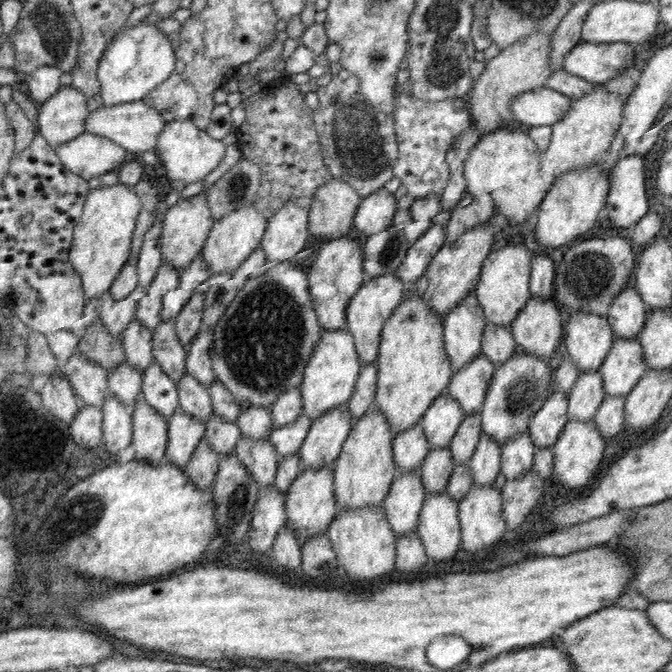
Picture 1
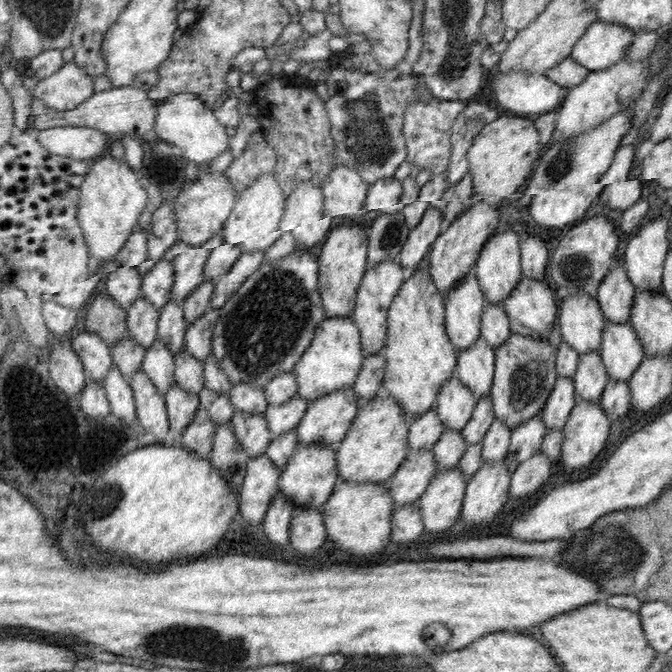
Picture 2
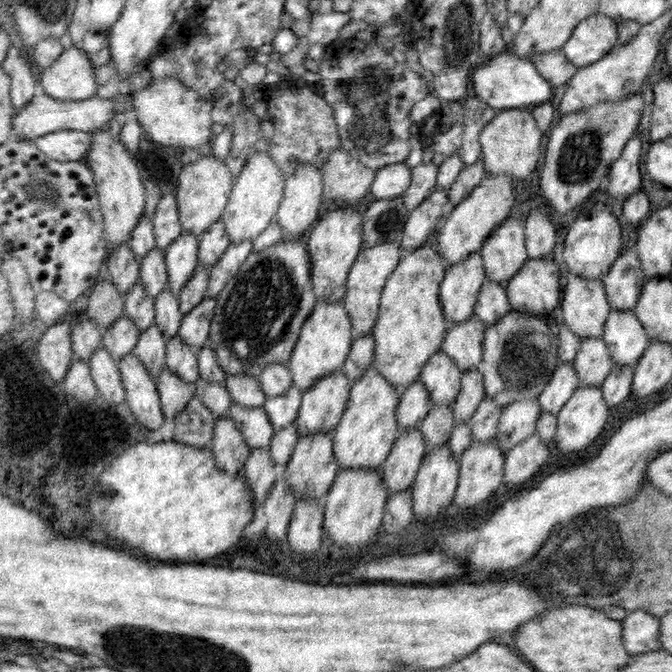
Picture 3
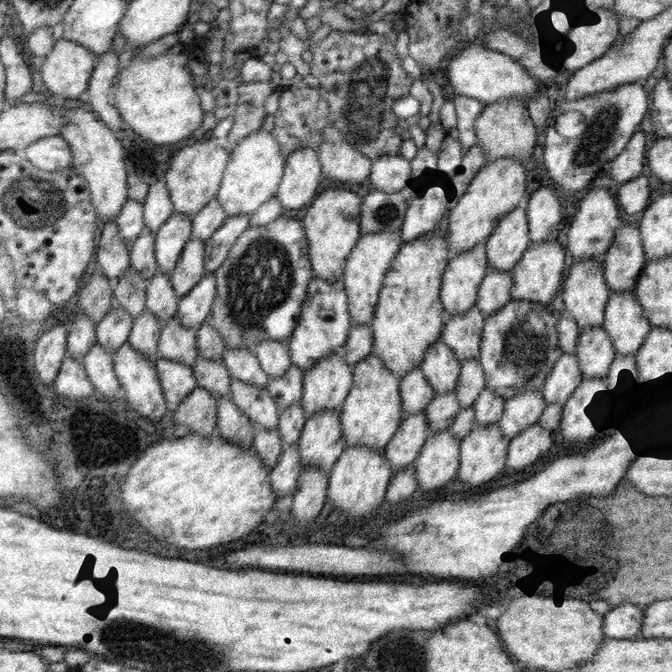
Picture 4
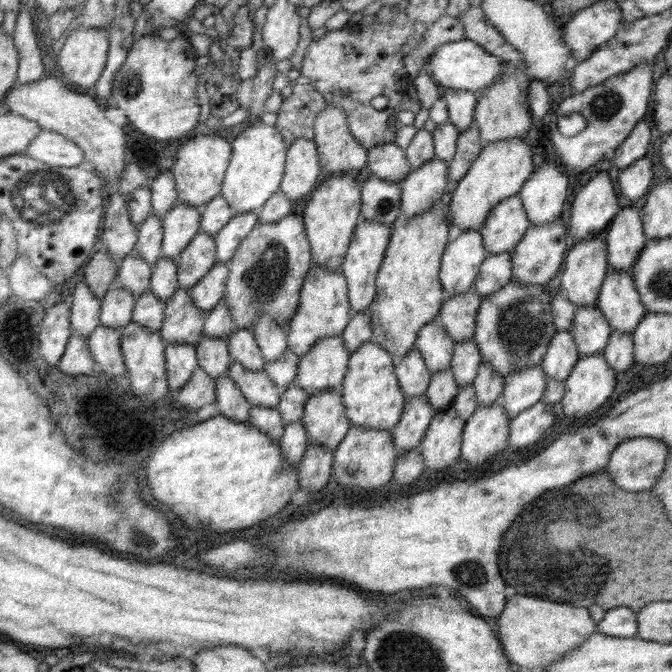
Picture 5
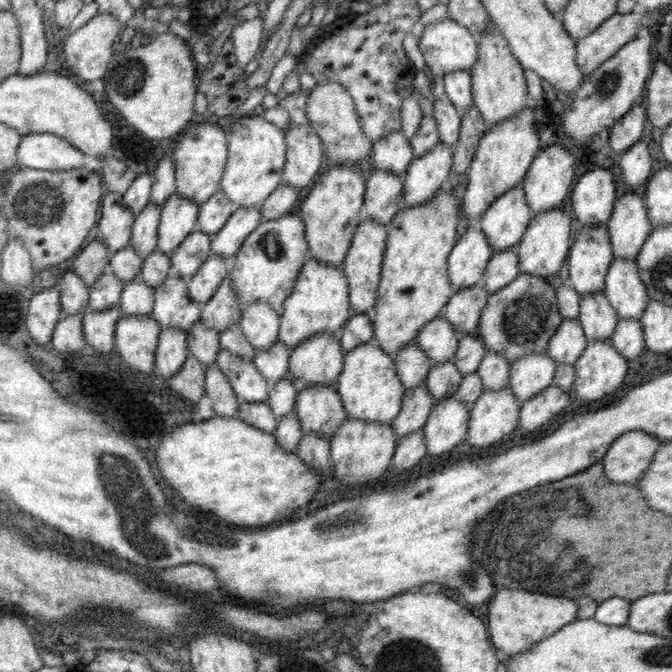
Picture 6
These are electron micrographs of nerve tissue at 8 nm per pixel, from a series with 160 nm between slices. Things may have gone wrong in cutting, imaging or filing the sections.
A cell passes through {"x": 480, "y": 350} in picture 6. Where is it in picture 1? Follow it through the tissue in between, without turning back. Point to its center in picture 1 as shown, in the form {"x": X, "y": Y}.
{"x": 461, "y": 448}

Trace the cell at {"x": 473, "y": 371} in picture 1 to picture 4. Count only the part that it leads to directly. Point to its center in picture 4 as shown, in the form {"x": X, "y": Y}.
{"x": 462, "y": 332}

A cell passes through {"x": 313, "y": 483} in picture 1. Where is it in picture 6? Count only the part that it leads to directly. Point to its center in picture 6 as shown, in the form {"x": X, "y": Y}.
{"x": 318, "y": 407}

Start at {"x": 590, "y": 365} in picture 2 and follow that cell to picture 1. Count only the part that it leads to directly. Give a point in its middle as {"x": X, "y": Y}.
{"x": 583, "y": 398}

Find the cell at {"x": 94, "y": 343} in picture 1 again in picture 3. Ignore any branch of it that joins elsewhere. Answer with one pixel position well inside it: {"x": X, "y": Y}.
{"x": 104, "y": 305}

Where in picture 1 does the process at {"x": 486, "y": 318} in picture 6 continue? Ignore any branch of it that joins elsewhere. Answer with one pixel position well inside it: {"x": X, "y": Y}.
{"x": 519, "y": 387}

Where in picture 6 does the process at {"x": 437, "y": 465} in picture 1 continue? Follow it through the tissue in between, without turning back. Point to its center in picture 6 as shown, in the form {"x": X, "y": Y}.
{"x": 443, "y": 378}

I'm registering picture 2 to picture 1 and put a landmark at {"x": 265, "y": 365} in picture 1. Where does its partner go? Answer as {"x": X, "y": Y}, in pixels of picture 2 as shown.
{"x": 260, "y": 364}

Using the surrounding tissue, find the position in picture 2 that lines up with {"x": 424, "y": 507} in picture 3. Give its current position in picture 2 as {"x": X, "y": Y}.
{"x": 437, "y": 499}

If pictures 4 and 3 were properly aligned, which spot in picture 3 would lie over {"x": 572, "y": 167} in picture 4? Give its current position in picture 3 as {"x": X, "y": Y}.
{"x": 572, "y": 166}

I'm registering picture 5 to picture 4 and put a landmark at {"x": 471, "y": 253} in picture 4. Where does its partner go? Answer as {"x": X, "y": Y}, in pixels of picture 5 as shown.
{"x": 468, "y": 250}

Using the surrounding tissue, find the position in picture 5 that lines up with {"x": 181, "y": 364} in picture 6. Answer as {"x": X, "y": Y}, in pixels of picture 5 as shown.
{"x": 190, "y": 361}

